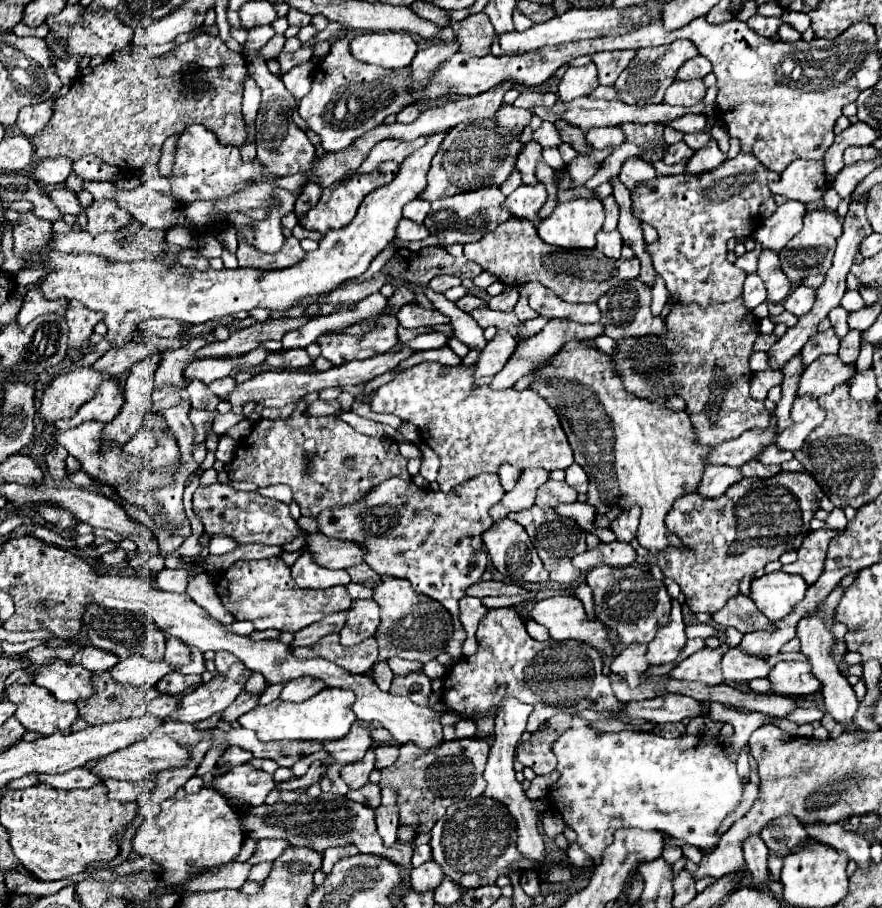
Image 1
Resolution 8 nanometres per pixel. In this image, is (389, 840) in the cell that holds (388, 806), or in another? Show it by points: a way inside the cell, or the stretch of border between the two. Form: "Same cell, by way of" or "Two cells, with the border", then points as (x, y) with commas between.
Same cell, by way of (388, 831)

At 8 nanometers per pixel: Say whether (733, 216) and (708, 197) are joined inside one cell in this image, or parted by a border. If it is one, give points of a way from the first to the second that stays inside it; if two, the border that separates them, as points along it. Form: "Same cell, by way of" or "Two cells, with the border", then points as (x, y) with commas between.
Same cell, by way of (720, 208)

